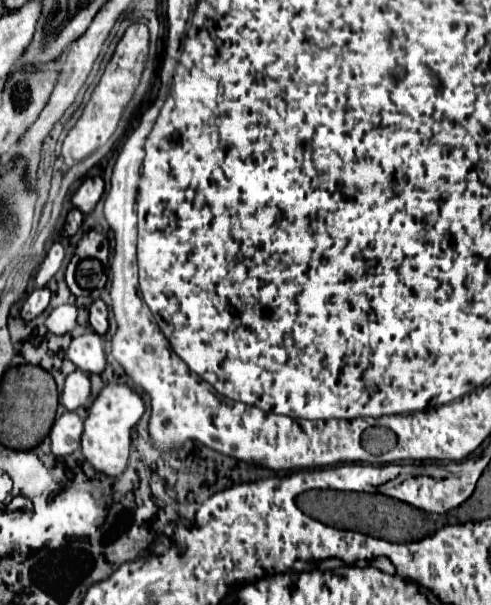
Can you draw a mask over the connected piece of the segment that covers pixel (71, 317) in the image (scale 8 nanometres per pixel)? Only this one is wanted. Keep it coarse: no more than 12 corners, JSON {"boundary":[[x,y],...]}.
{"boundary":[[60,305],[46,317],[46,329],[54,335],[76,327],[76,307]]}

